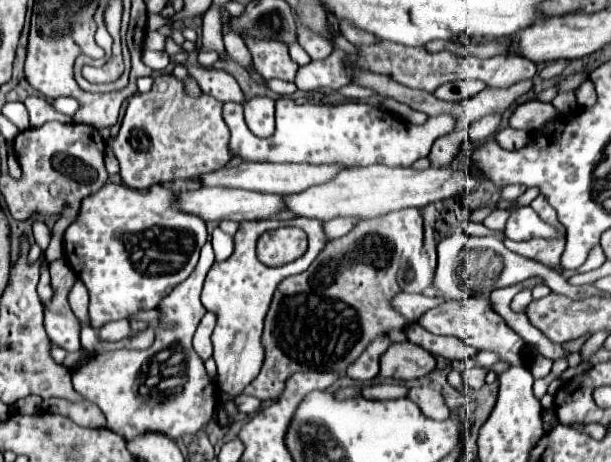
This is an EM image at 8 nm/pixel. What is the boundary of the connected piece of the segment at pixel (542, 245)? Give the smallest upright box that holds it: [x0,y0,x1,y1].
[503,238,575,279]

